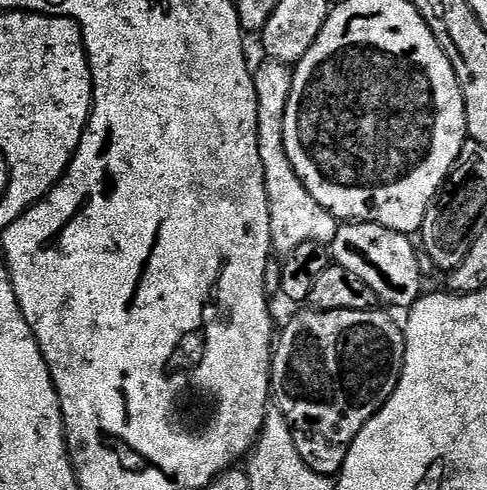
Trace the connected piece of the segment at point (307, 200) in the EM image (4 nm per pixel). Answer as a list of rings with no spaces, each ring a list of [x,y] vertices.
[[[263,59],[259,66],[254,66],[251,74],[253,87],[257,91],[257,147],[261,151],[261,167],[265,167],[265,191],[269,195],[269,227],[271,228],[271,248],[276,254],[286,255],[297,251],[301,243],[321,243],[331,246],[340,227],[339,218],[333,216],[301,183],[293,163],[289,163],[289,151],[285,151],[285,107],[289,107],[289,95],[293,91],[293,69],[282,65],[280,61]]]

